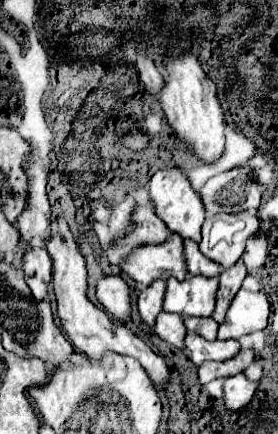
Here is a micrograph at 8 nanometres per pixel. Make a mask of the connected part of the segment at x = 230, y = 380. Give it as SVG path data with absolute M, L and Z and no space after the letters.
M243 373L233 375L233 377L225 377L223 379L223 401L225 401L225 407L231 409L231 411L239 411L241 407L245 407L253 399L257 385L259 383L249 381Z

